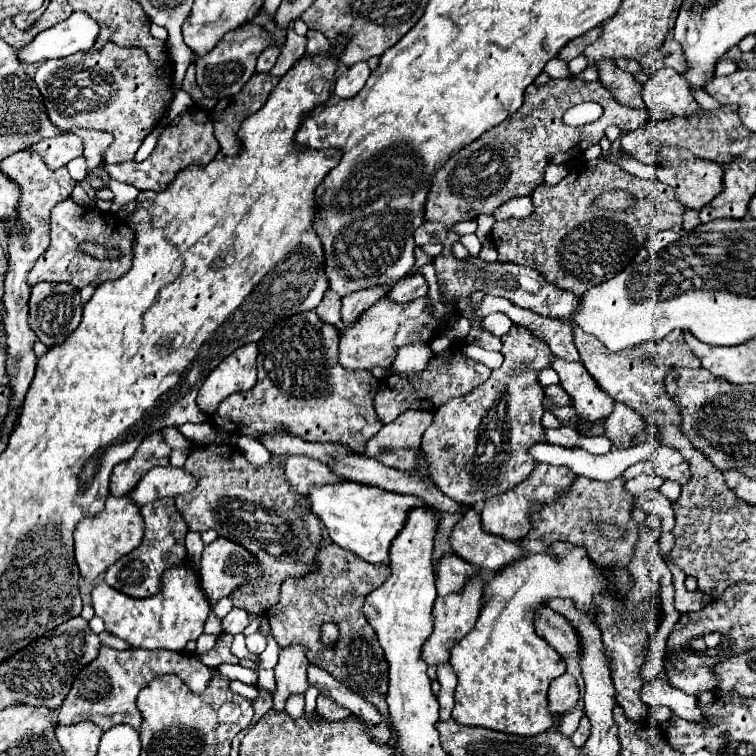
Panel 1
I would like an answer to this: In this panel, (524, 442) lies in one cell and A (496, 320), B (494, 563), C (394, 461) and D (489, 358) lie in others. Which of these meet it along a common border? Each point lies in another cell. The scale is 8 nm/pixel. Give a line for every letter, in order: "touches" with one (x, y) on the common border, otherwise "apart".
A: touches (507, 331)
B: touches (472, 505)
C: touches (427, 428)
D: touches (502, 361)

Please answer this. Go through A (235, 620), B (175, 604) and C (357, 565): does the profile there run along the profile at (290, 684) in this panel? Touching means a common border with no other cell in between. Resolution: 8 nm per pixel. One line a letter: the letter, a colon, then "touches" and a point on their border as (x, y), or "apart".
A: apart
B: apart
C: touches (299, 644)

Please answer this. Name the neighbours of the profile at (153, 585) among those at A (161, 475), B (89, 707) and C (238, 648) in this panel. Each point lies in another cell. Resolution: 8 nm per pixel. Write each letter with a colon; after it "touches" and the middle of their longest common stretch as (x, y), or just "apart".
A: touches (156, 500)
B: apart
C: apart

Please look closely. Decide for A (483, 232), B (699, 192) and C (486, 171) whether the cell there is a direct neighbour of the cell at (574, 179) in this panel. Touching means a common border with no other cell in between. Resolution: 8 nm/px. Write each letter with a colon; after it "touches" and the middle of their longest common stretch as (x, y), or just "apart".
A: touches (491, 232)
B: touches (672, 191)
C: touches (535, 187)

